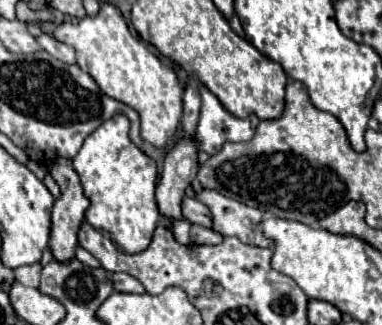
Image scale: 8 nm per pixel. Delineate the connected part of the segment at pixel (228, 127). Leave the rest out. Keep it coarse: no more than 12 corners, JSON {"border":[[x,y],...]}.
{"border":[[205,85],[195,141],[215,155],[249,141],[259,117],[231,115]]}

